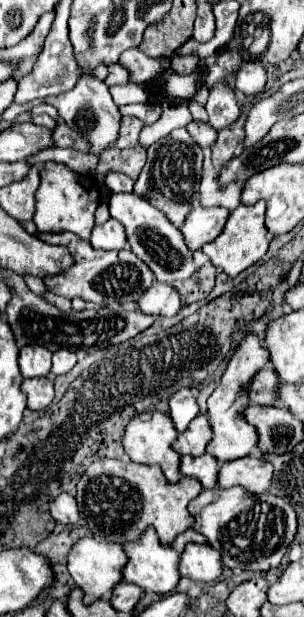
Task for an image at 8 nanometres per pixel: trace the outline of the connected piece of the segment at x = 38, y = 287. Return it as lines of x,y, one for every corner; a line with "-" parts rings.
24,275
23,278
29,289
37,295
42,296
48,291
42,279
31,275

